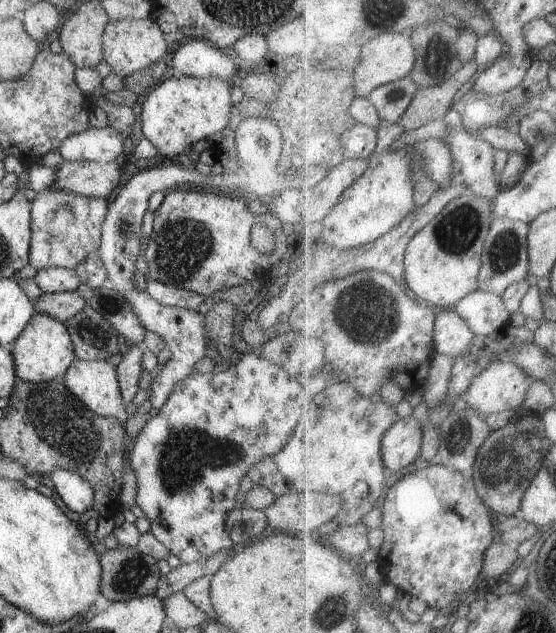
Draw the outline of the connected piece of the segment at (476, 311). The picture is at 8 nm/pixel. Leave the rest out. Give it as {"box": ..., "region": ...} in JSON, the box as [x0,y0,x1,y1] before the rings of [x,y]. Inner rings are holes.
{"box":[456,289,512,336],"region":[[[480,289],[462,300],[456,310],[478,336],[492,336],[503,331],[512,316],[503,296]]]}

